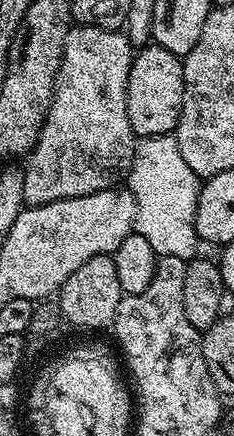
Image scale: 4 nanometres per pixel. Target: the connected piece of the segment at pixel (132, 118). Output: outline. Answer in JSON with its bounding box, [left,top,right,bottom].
[127,43,183,138]

